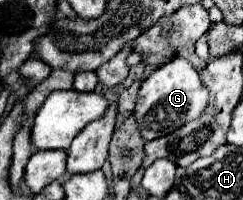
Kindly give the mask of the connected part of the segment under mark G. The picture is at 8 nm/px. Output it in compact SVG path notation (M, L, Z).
M175 57L163 67L155 69L141 85L137 101L135 101L135 117L141 135L145 141L165 137L167 133L173 133L179 129L179 125L185 125L187 121L199 119L203 115L203 107L209 103L209 89L203 85L199 71L183 57Z

